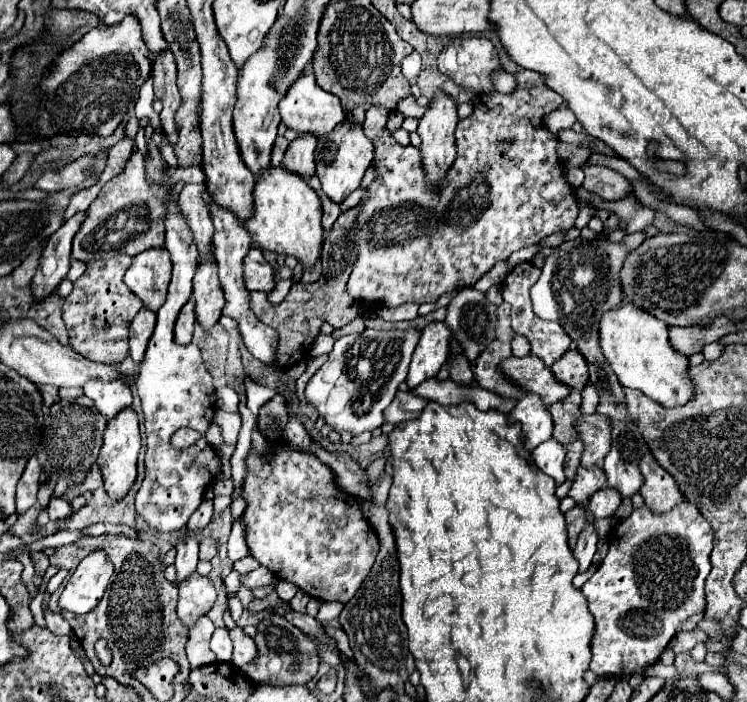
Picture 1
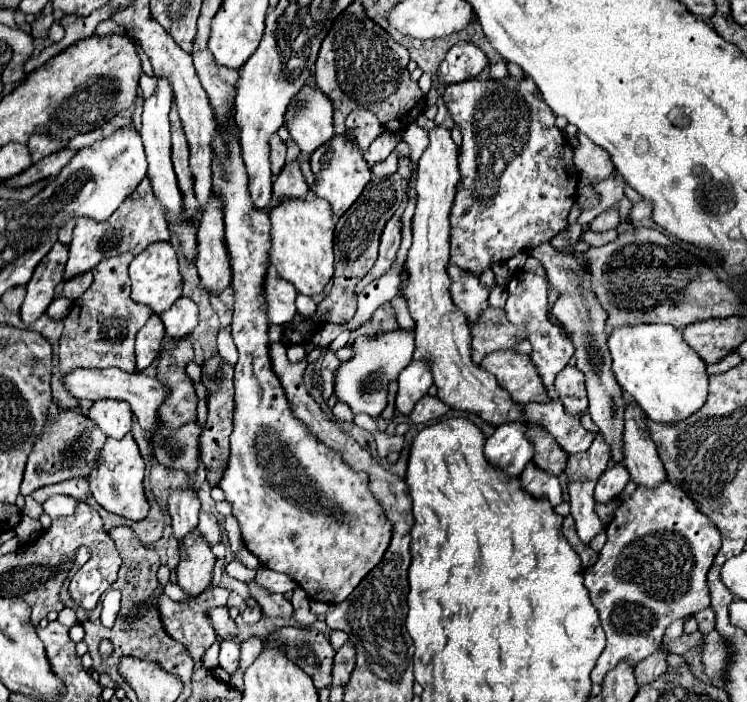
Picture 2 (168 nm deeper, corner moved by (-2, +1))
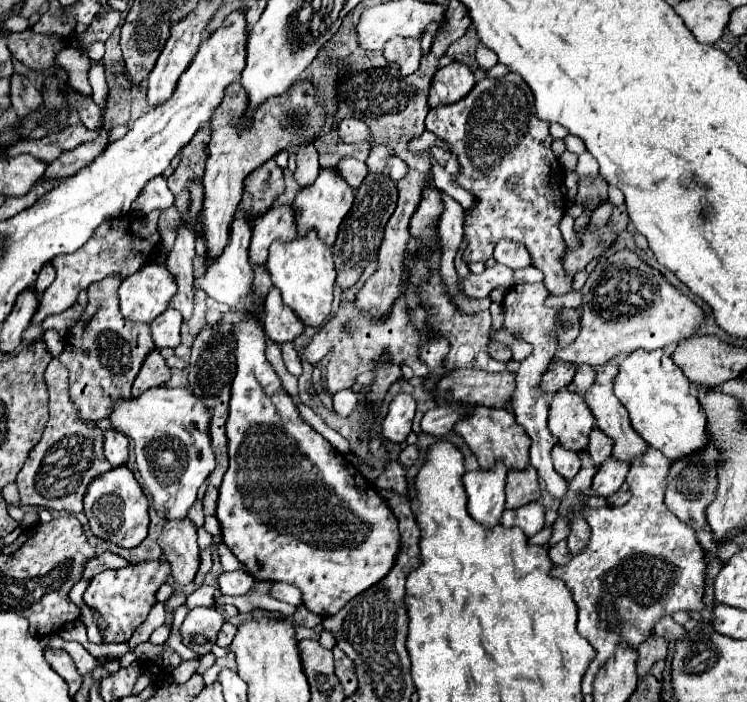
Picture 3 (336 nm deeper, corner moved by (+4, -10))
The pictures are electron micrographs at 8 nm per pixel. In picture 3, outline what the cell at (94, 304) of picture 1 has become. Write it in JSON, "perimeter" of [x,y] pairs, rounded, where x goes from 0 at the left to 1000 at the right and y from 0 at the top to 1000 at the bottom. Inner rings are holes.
{"perimeter":[[[147,392],[131,403],[126,403],[126,409],[118,409],[118,437],[112,440],[110,452],[104,454],[104,460],[96,466],[88,497],[86,503],[78,509],[94,528],[94,566],[99,568],[110,597],[120,597],[120,600],[131,600],[131,597],[145,597],[150,588],[150,577],[158,568],[171,568],[177,546],[195,511],[195,506],[201,500],[206,500],[206,486],[201,477],[201,466],[195,460],[177,460],[171,454],[163,454],[161,440],[158,440],[158,409],[161,409],[163,395],[158,392]]]}

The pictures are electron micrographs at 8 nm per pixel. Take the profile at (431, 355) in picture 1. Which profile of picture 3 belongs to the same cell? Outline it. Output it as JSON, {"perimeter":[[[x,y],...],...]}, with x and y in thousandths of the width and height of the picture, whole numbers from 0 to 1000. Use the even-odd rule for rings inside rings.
{"perimeter":[[[533,560],[530,568],[522,574],[519,591],[511,597],[511,625],[525,628],[525,631],[538,631],[544,628],[546,617],[552,614],[552,597],[554,597],[557,574],[552,563],[546,560]]]}

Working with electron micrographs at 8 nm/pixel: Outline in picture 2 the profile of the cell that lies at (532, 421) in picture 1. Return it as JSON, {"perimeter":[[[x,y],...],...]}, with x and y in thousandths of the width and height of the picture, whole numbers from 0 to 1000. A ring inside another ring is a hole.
{"perimeter":[[[680,601],[669,604],[664,615],[651,627],[648,647],[653,655],[675,667],[680,675],[696,675],[701,661],[715,650],[715,630],[704,621],[707,604]]]}

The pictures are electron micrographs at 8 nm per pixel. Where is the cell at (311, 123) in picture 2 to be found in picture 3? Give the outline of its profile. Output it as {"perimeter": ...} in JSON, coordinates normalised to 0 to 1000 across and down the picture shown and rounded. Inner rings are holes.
{"perimeter":[[[420,207],[415,209],[404,209],[396,218],[396,244],[394,244],[394,258],[402,266],[412,266],[423,258],[426,246],[428,246],[428,235],[426,235],[426,215],[420,212]]]}

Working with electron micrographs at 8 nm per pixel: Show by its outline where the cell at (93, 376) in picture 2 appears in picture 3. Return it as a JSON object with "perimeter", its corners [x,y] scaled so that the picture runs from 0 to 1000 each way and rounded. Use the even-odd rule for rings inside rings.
{"perimeter":[[[206,551],[185,568],[153,574],[147,603],[179,628],[187,677],[217,736],[246,739],[262,714],[265,694],[286,671],[289,654],[278,620],[281,600],[284,585],[254,554]]]}

